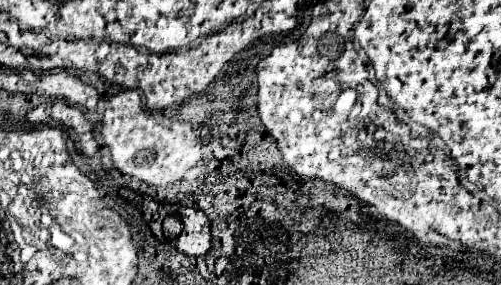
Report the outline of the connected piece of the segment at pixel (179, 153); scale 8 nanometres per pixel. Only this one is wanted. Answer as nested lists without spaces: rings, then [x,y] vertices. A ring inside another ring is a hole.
[[[124,91],[108,101],[104,111],[102,137],[112,153],[114,165],[124,175],[138,177],[150,185],[162,187],[180,183],[186,179],[188,171],[202,163],[202,139],[196,135],[194,127],[186,121],[174,121],[158,113],[148,113],[142,107],[138,91]]]

